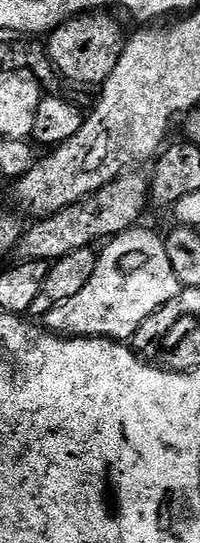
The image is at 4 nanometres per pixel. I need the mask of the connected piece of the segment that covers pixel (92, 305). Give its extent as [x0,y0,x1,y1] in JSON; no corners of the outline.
[43,229,182,340]

